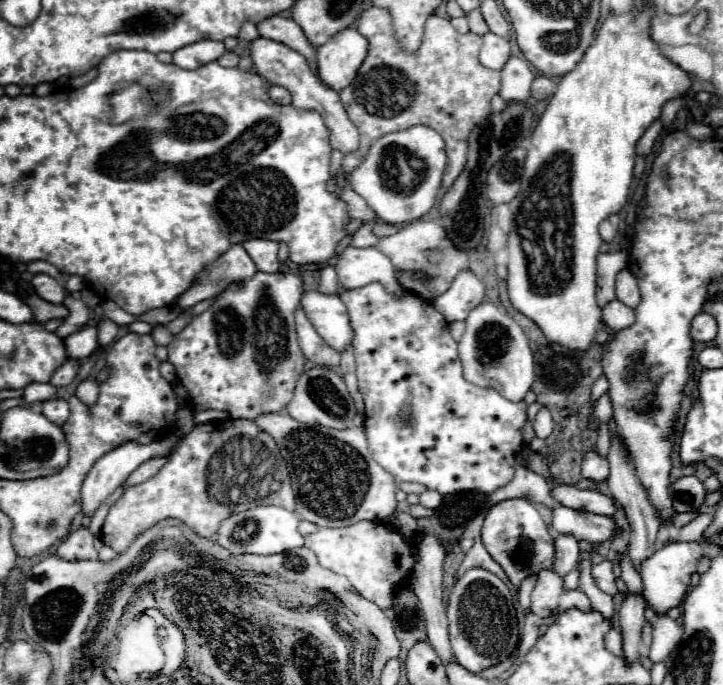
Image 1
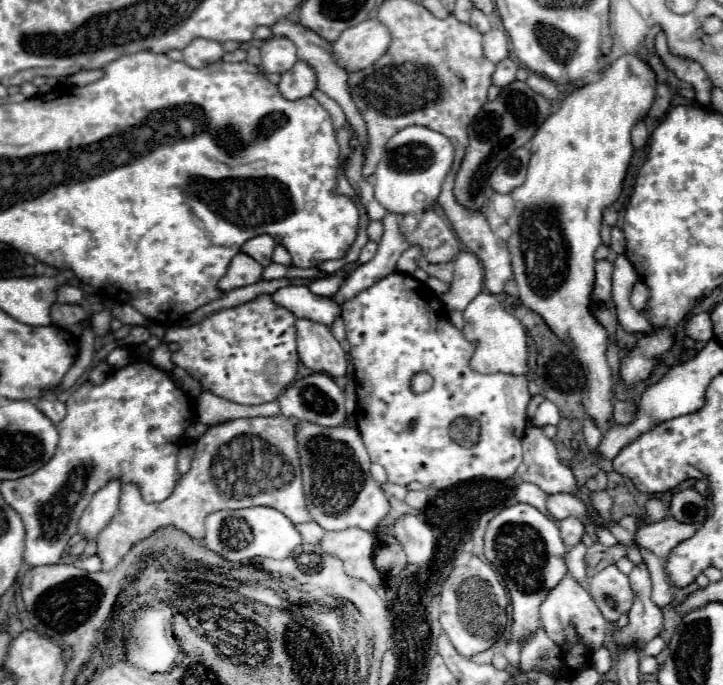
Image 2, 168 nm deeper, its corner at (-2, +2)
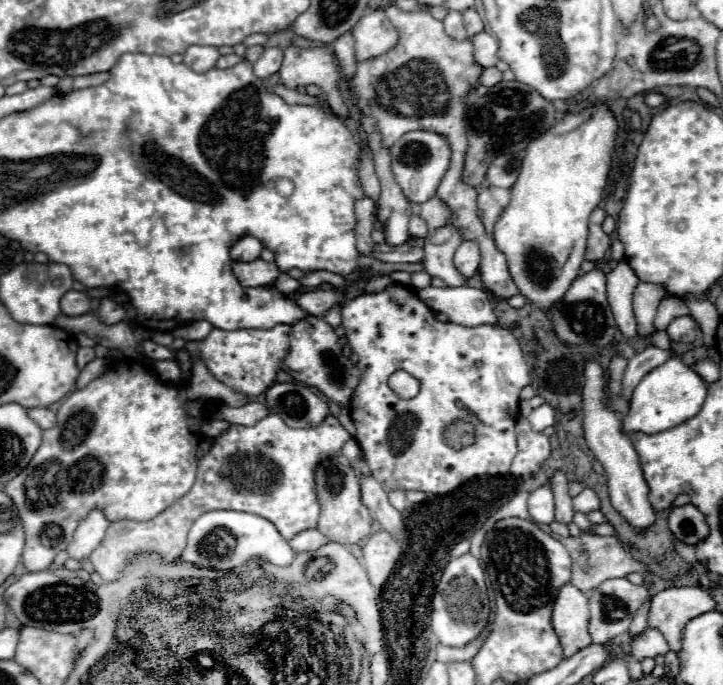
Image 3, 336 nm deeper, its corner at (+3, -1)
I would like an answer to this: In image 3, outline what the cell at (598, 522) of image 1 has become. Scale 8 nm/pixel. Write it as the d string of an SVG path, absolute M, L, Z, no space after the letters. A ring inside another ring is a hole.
M537 487L529 493L527 499L527 509L529 515L533 517L535 523L551 523L553 513L555 513L555 503L553 503L553 493L549 487Z

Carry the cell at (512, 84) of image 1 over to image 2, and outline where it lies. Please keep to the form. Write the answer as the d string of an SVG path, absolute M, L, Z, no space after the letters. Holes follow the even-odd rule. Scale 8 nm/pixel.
M506 58L500 64L496 64L492 84L498 88L504 88L504 86L512 84L512 80L516 80L516 72L518 72L518 62L514 62L512 58Z

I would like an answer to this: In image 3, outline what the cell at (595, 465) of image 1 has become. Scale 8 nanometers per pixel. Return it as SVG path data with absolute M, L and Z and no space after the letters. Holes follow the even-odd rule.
M671 355L669 361L647 373L641 383L635 387L631 397L631 409L623 419L623 429L627 433L643 431L643 433L659 433L671 427L677 427L679 423L695 417L705 401L707 385L705 381L683 363L679 355Z

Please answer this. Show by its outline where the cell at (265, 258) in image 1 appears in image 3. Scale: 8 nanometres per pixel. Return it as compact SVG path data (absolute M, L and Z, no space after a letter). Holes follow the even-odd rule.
M241 237L233 247L231 247L231 259L233 261L255 261L259 259L263 245L255 237Z

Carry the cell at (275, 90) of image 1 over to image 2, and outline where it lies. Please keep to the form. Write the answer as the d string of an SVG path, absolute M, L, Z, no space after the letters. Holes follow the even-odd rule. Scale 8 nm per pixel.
M298 60L292 70L282 74L278 88L286 100L298 100L310 96L316 90L316 76L306 62Z

